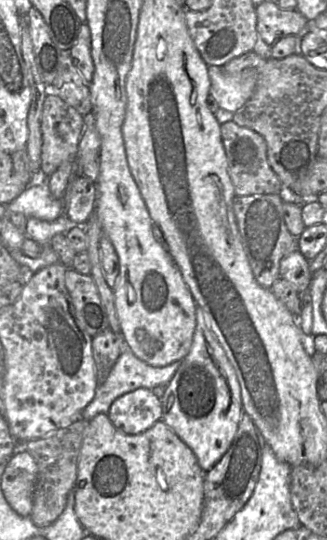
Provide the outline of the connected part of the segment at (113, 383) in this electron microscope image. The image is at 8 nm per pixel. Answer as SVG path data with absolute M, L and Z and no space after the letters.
M126 348L117 359L106 381L98 385L93 400L83 410L81 417L89 421L100 413L107 414L111 404L118 397L138 388L153 389L158 385L167 386L180 364L181 361L175 361L164 367L154 367L139 359L129 348Z

